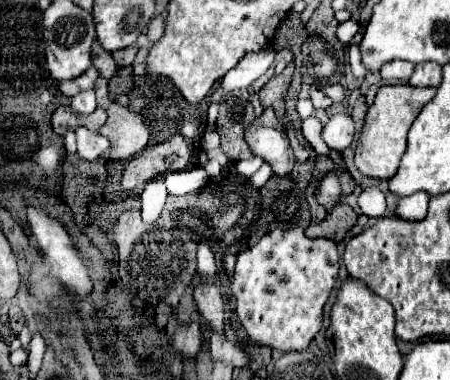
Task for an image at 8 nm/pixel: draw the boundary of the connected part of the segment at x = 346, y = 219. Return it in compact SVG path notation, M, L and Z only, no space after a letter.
M337 203L319 225L311 225L305 233L309 237L327 237L335 243L341 243L347 231L357 223L357 213L345 203Z

